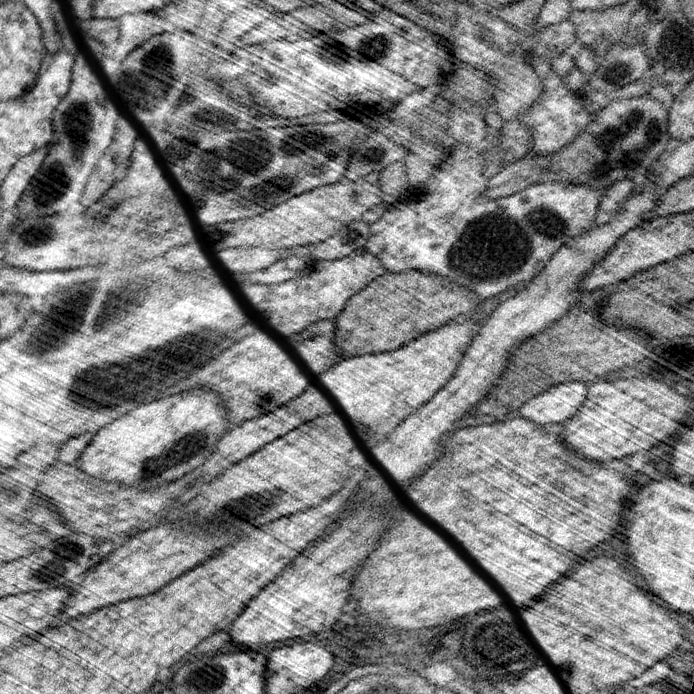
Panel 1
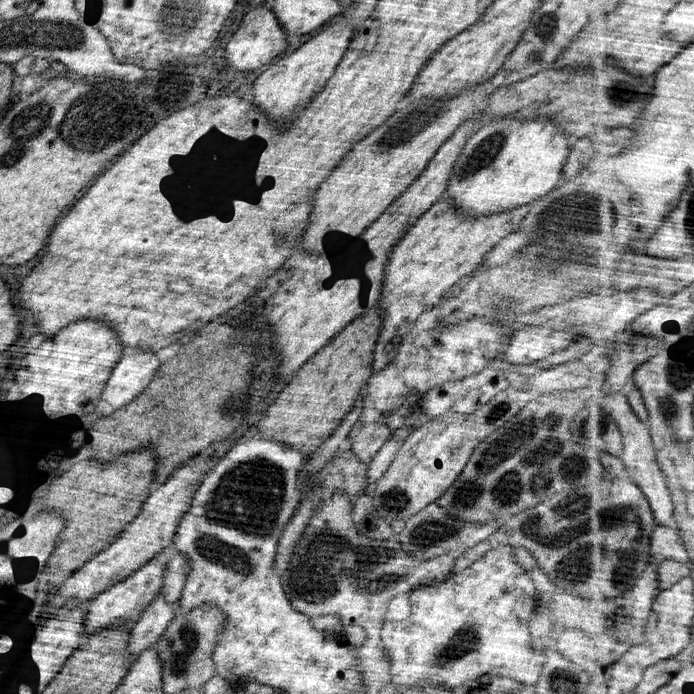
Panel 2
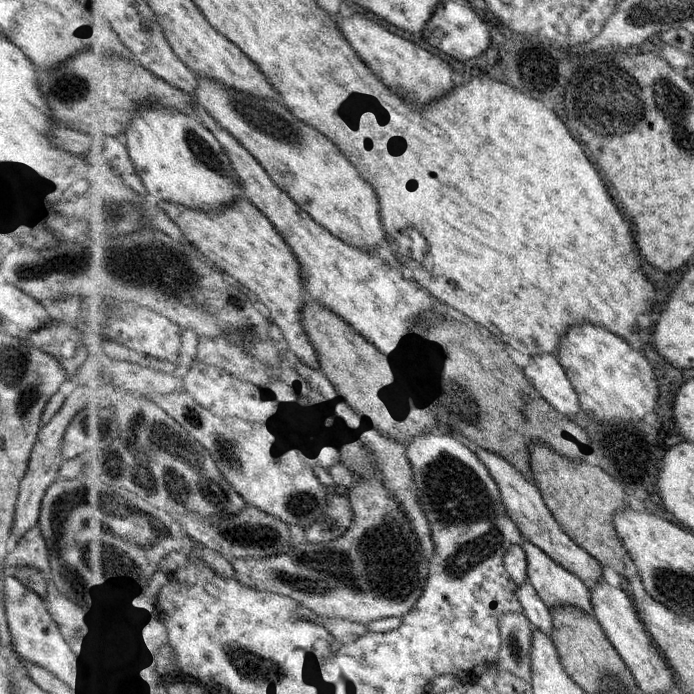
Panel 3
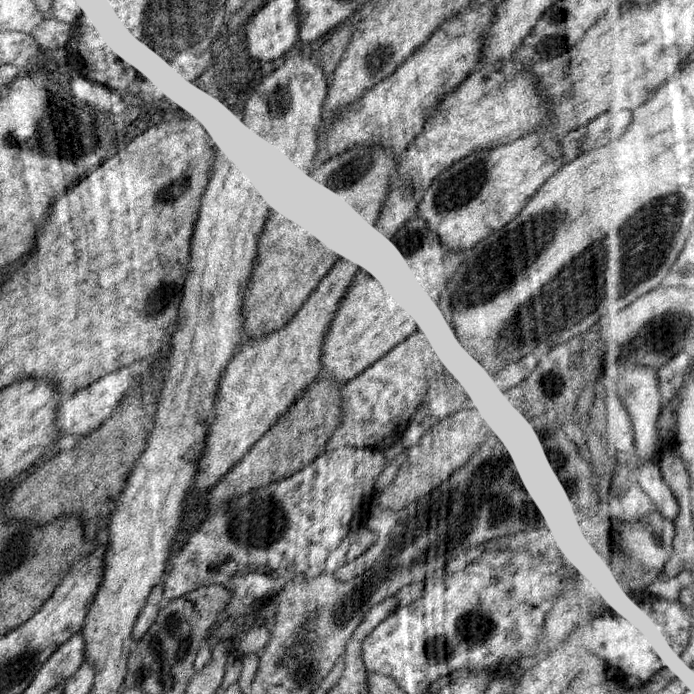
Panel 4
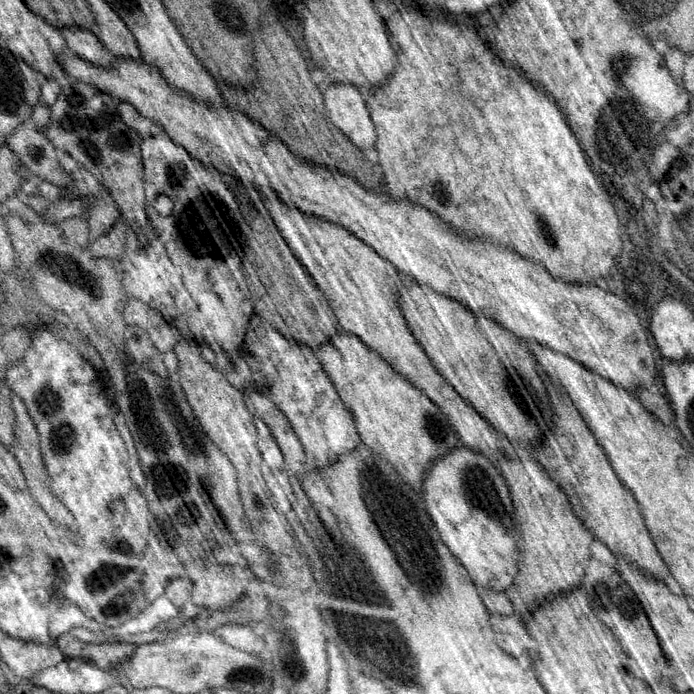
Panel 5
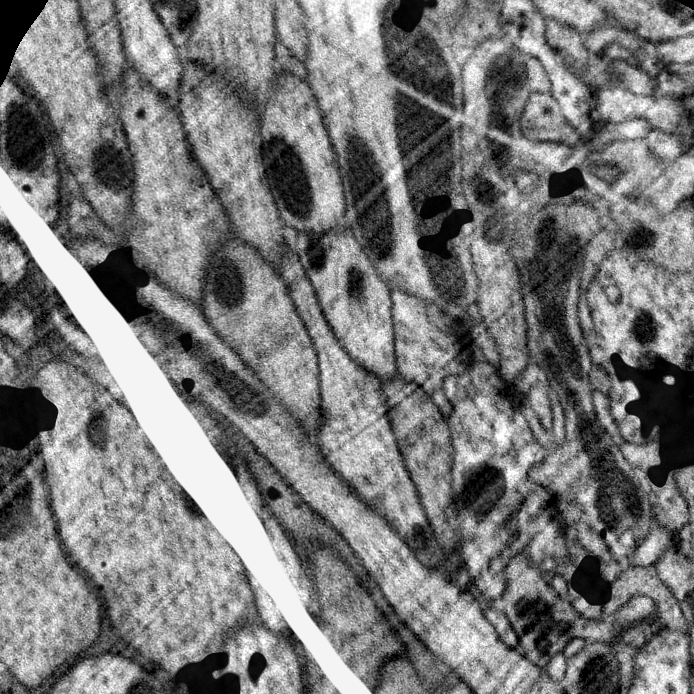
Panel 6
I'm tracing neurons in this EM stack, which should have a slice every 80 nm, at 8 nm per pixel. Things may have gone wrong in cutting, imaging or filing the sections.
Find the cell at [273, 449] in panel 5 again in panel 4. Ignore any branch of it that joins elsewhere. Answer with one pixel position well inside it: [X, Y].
[511, 375]

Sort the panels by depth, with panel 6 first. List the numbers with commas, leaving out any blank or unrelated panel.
6, 4, 5, 1, 2, 3

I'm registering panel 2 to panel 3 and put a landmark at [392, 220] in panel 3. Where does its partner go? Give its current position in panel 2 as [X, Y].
[304, 215]

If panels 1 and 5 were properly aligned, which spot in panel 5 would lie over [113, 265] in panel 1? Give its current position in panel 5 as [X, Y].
[317, 599]

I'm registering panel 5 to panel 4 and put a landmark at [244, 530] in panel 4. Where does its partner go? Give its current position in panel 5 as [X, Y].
[192, 222]

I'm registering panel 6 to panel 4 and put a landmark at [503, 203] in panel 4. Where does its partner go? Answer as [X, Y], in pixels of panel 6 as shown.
[315, 144]

